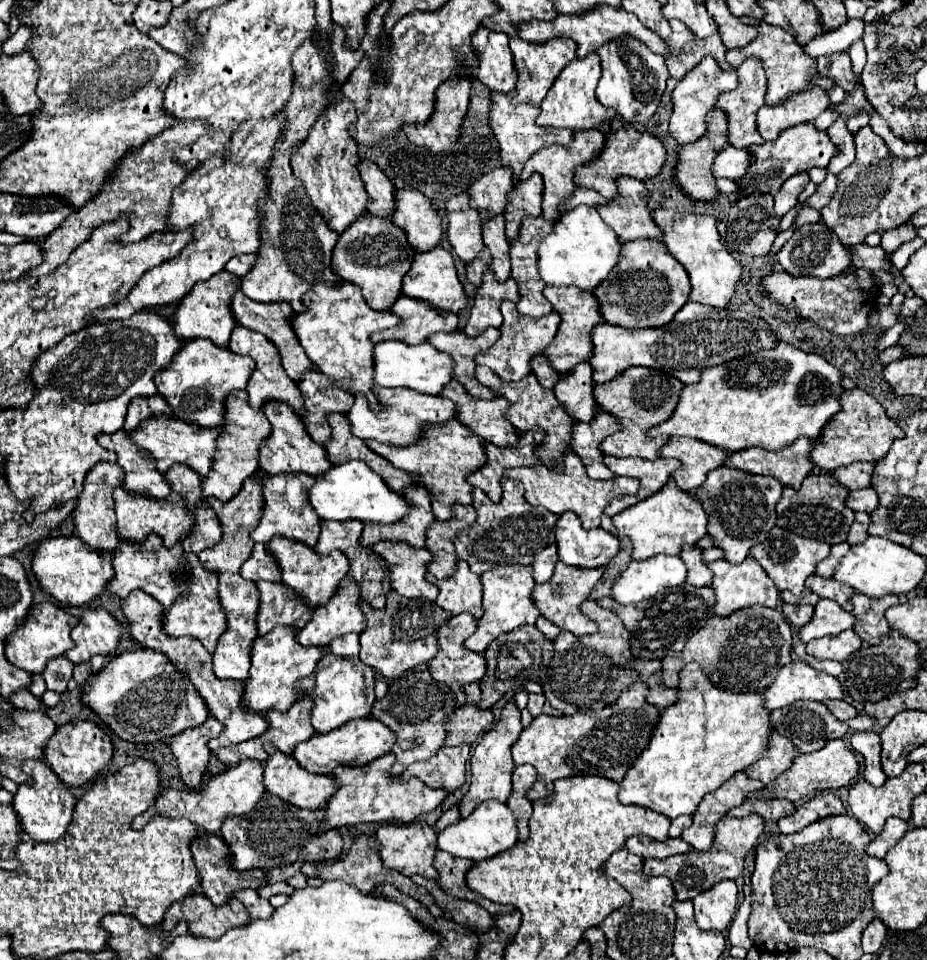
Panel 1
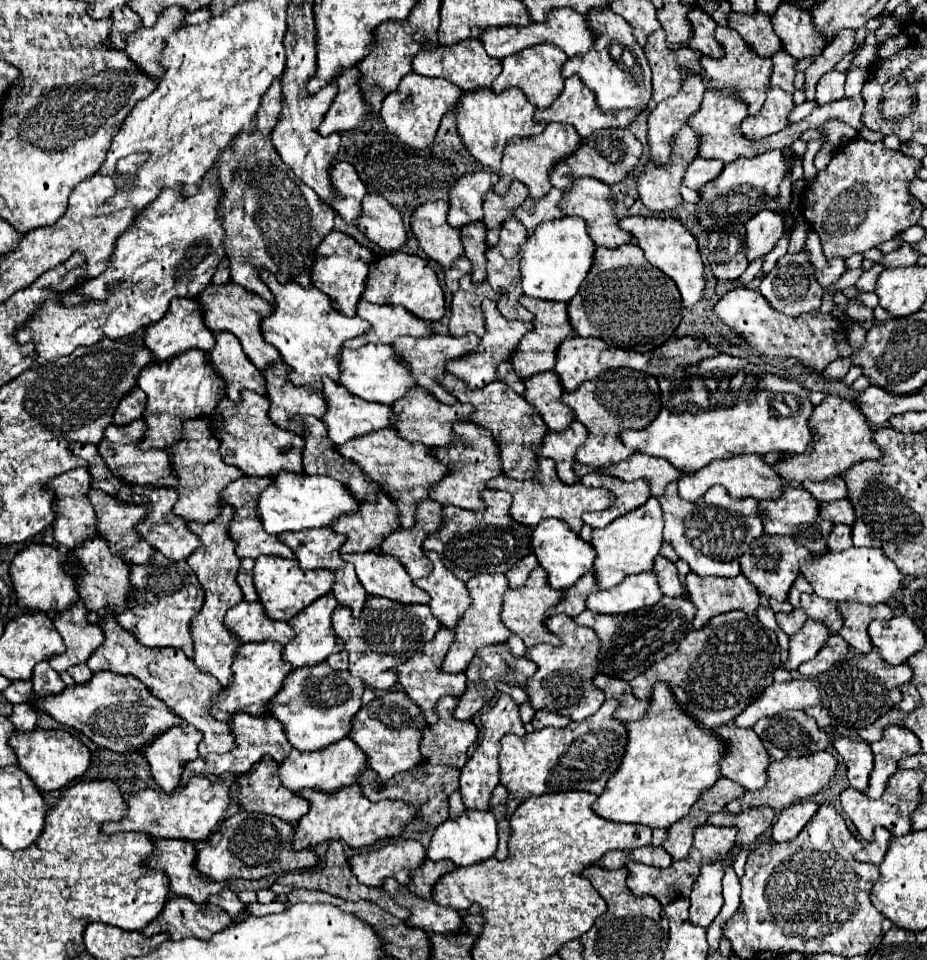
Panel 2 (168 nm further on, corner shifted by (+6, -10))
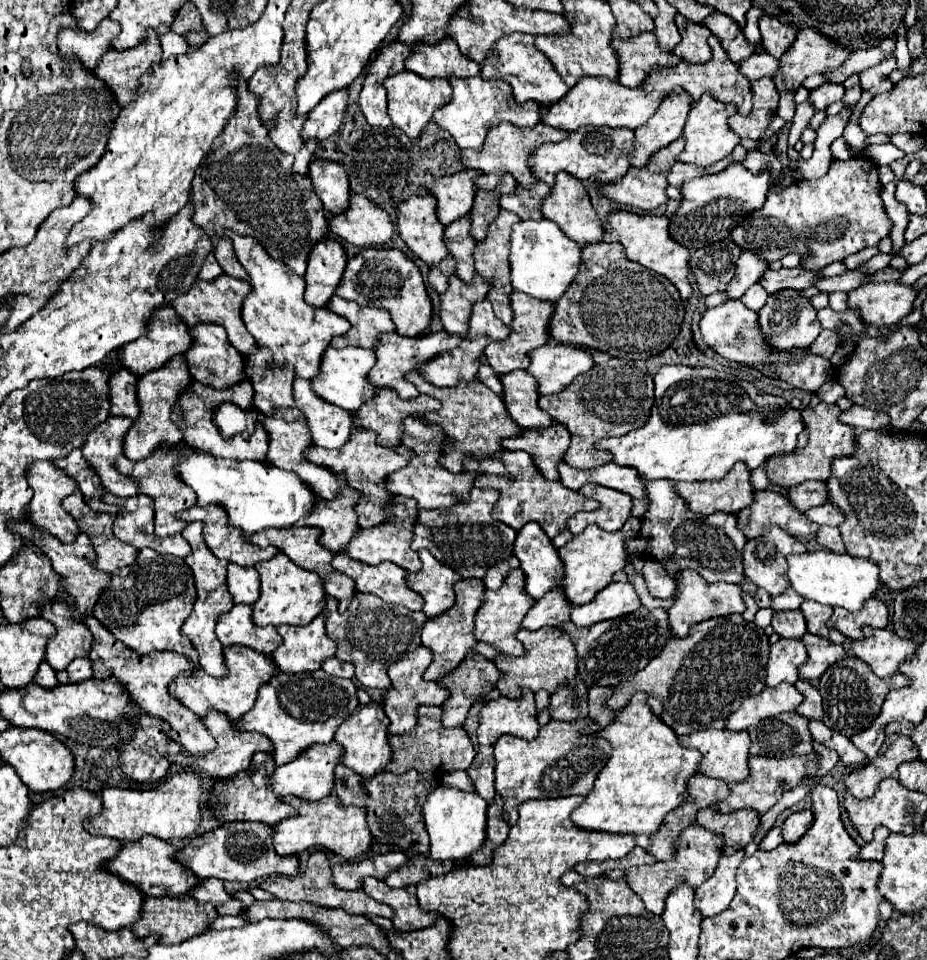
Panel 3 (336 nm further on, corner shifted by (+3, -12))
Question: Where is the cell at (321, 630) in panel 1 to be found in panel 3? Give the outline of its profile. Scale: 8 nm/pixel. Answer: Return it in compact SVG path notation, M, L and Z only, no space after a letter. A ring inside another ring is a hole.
M319 614L307 626L277 626L283 638L281 646L271 654L275 668L285 674L319 670L325 658L335 654L335 644L325 634L325 614Z

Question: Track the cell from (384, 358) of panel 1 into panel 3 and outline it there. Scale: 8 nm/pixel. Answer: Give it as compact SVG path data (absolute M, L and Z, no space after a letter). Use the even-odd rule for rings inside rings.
M325 348L323 356L321 356L321 374L317 374L311 382L313 382L313 392L317 392L317 396L321 396L325 402L335 404L339 408L345 410L359 410L359 406L367 400L373 398L375 386L367 382L367 372L373 368L375 364L375 356L371 350L365 348Z

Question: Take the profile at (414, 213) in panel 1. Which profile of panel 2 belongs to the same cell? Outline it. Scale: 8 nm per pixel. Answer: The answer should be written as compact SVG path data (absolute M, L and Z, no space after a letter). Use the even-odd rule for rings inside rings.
M368 194L362 202L364 216L356 222L356 226L376 244L380 244L386 252L396 252L408 240L402 216L390 202L376 194Z

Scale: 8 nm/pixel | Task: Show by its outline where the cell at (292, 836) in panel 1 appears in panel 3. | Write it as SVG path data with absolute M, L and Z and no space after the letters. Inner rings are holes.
M229 822L219 826L217 830L211 830L203 836L191 838L189 844L183 850L177 850L177 862L181 862L185 868L189 868L197 878L219 878L229 882L251 882L263 876L271 874L283 874L293 876L299 860L295 856L281 858L273 852L271 844L273 828L261 822Z

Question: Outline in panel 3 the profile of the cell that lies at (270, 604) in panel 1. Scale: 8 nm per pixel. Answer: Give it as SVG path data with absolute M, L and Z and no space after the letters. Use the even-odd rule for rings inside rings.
M235 604L229 612L221 614L215 626L215 634L223 646L241 644L261 654L271 654L281 644L281 636L275 626L257 628L251 620L251 606Z

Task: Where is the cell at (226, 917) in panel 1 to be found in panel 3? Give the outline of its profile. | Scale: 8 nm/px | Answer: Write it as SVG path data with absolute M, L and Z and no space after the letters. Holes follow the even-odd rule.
M145 896L141 906L141 920L131 926L131 932L139 938L149 934L159 934L161 944L179 944L187 938L193 938L207 930L207 924L217 918L213 904L201 904L191 896L163 896L163 898L149 898Z

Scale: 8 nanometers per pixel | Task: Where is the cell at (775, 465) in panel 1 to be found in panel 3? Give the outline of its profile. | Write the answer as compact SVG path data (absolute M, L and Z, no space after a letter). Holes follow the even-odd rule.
M737 462L721 480L675 484L675 492L687 502L687 508L699 516L713 512L739 512L753 502L749 470Z

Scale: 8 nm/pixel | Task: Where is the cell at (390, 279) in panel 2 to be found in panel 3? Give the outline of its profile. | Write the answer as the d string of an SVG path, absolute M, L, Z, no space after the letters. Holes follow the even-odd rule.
M365 248L357 256L349 258L345 278L341 278L335 294L361 306L387 308L387 312L393 316L393 324L397 324L399 336L419 336L425 332L431 320L431 300L427 296L423 276L419 268L405 254L401 254L401 250Z

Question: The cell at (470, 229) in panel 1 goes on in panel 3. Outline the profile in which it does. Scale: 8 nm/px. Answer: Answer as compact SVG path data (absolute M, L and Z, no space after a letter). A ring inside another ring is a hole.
M411 196L397 206L397 232L407 248L425 264L439 264L449 254L443 242L443 224L435 216L435 198Z

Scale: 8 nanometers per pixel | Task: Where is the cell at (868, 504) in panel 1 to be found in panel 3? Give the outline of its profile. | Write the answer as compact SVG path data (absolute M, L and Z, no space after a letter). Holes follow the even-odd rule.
M827 502L827 504L821 504L817 508L809 508L805 510L805 516L815 522L815 524L827 524L827 526L839 526L843 522L843 516L841 516L841 510Z

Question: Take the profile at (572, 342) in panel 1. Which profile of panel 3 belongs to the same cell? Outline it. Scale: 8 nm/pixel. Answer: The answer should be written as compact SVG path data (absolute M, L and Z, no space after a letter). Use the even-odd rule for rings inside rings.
M513 290L509 294L509 300L511 300L511 308L513 308L513 320L509 324L511 328L511 336L503 342L491 342L487 348L485 348L485 358L487 362L491 364L491 368L503 376L507 372L513 372L513 370L525 370L529 366L529 352L533 348L539 348L543 344L547 344L549 340L549 316L553 314L553 304L551 302L541 302L537 298L531 298L531 296L525 296L517 290Z

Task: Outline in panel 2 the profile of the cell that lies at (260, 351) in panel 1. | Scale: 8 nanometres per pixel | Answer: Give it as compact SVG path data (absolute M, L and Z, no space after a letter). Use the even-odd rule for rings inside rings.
M214 332L216 346L208 352L208 360L226 382L226 392L232 402L242 402L240 392L252 390L266 396L264 374L246 358L238 338L230 332Z

